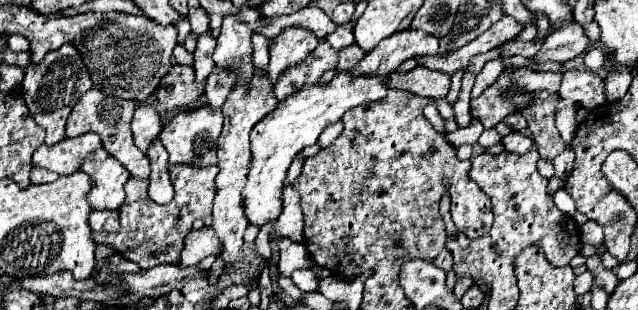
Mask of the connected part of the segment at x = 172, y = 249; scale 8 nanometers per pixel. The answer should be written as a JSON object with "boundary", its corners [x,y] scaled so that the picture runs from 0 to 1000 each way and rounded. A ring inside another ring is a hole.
{"boundary":[[[262,529],[262,555],[268,594],[274,600],[274,645],[249,677],[240,677],[240,645],[230,632],[234,581],[202,574],[196,594],[199,639],[190,665],[190,735],[180,755],[146,755],[152,787],[171,794],[187,826],[215,845],[221,868],[230,871],[251,852],[281,852],[281,826],[287,806],[287,774],[299,748],[299,723],[309,703],[321,703],[331,690],[334,639],[337,639],[337,561],[343,561],[343,535],[287,535],[287,529]]]}

